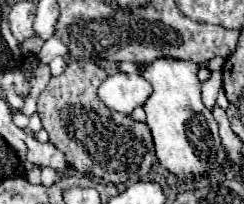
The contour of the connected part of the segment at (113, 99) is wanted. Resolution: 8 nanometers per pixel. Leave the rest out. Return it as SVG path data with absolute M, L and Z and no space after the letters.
M114 73L108 75L100 87L98 97L102 103L118 113L132 113L136 107L144 105L152 87L138 73Z

